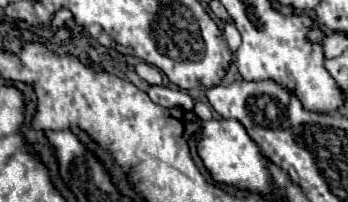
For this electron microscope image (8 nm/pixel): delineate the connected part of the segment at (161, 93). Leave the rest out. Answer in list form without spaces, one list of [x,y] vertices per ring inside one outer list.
[[[150,85],[150,91],[146,91],[148,97],[162,105],[162,107],[184,107],[184,109],[194,109],[194,99],[180,91],[180,89],[168,89],[162,85]]]

